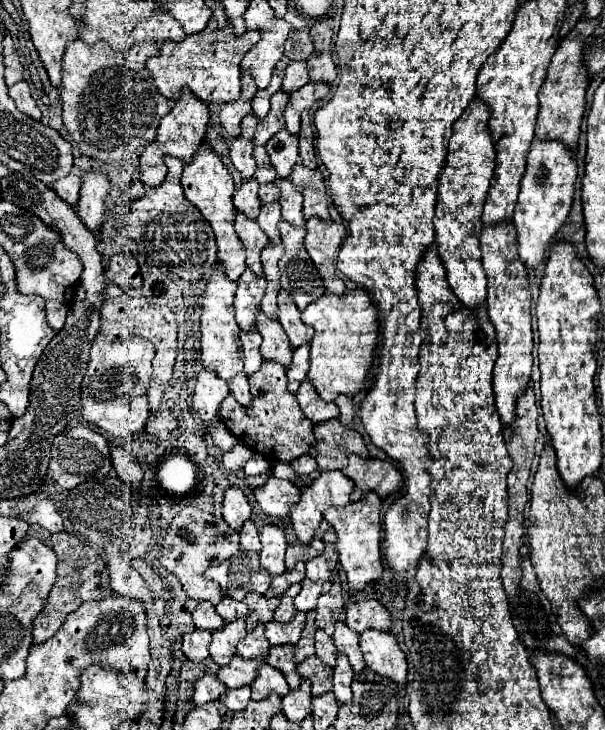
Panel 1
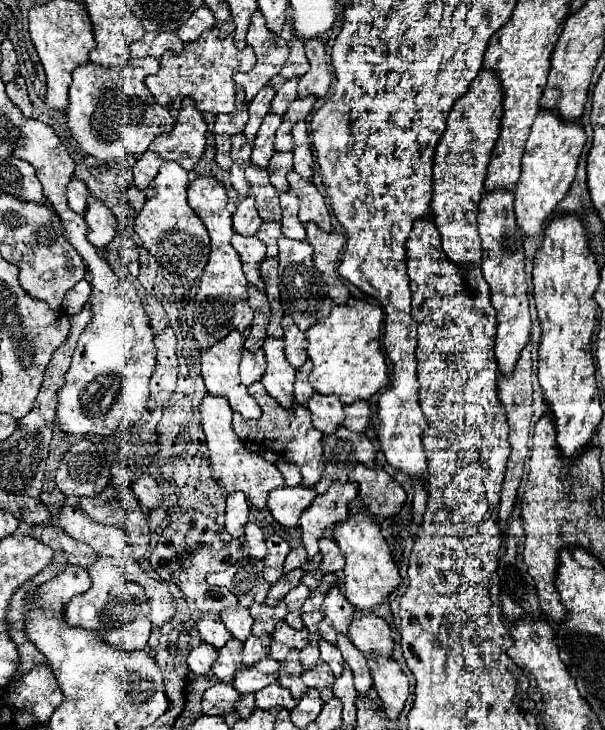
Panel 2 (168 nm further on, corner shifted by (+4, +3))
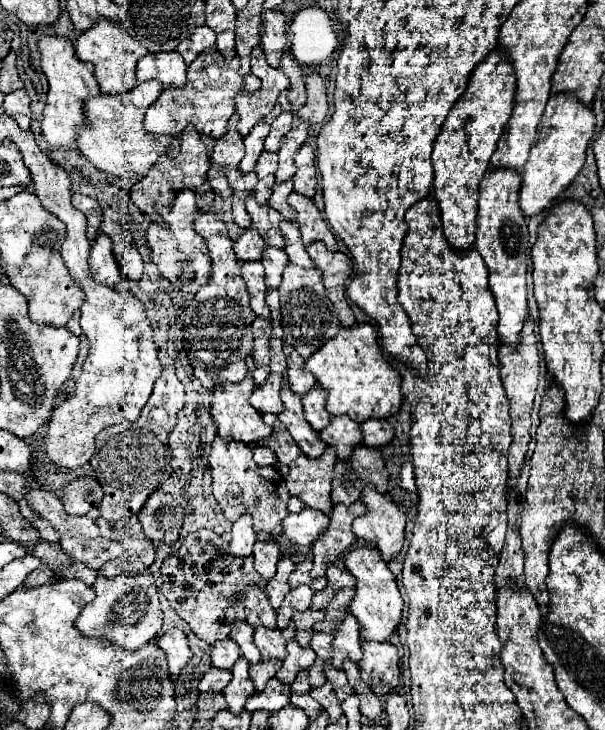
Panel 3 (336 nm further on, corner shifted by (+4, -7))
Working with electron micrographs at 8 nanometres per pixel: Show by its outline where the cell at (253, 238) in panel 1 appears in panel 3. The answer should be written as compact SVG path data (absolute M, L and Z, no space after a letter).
M252 260L248 264L240 264L240 268L242 268L242 278L246 282L246 288L250 292L250 306L254 314L270 318L270 308L264 300L268 290L264 284L264 266L260 264L260 260Z

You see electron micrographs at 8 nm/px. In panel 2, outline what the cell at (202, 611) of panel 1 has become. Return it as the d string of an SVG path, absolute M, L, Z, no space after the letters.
M202 614L202 618L198 620L198 630L200 630L202 640L206 644L212 644L214 648L222 648L232 638L224 622L220 618L208 618L208 614Z

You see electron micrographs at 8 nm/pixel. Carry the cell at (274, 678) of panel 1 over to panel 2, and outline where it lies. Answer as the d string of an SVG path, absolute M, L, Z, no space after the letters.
M274 684L270 688L264 688L260 694L256 694L256 706L262 710L272 710L276 706L292 710L296 706L296 700L292 698L290 690L284 690L280 684Z

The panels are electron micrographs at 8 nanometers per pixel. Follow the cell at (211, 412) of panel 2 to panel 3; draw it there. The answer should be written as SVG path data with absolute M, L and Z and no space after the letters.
M216 434L212 450L210 450L210 470L212 470L212 494L218 500L224 516L234 522L242 514L250 514L254 518L256 532L280 534L282 518L288 514L288 488L284 478L278 474L274 466L258 466L252 460L252 450L240 442L226 442Z

